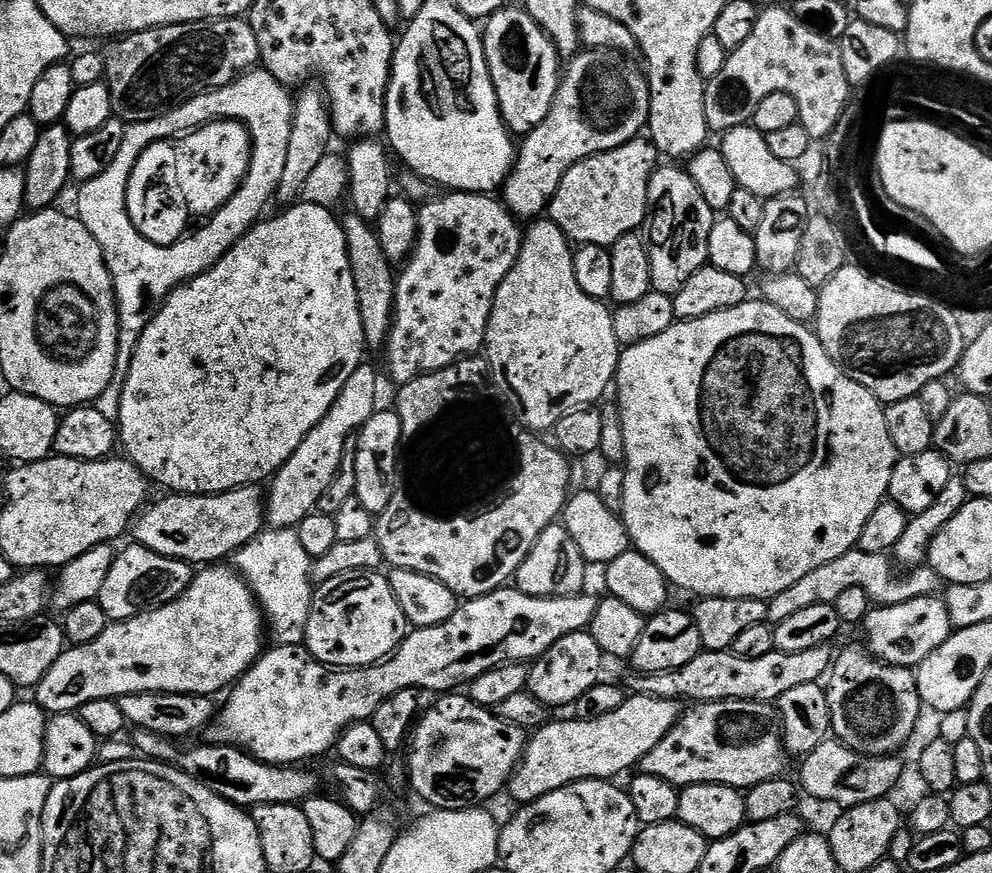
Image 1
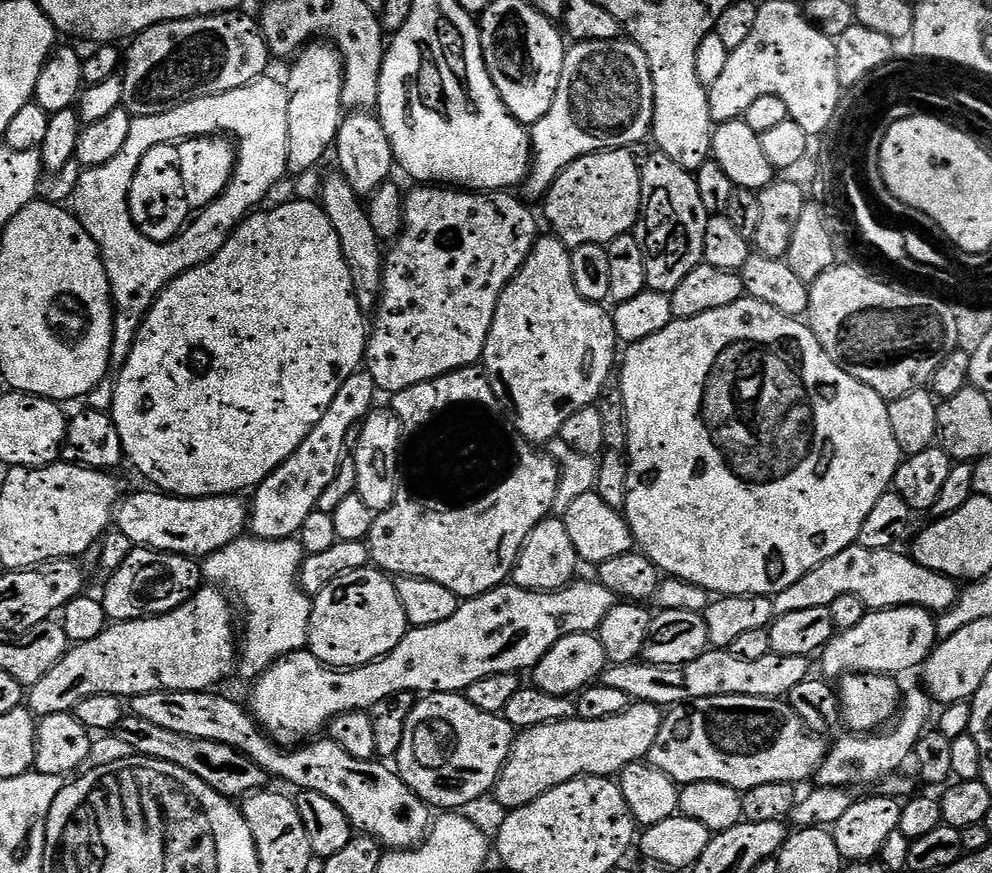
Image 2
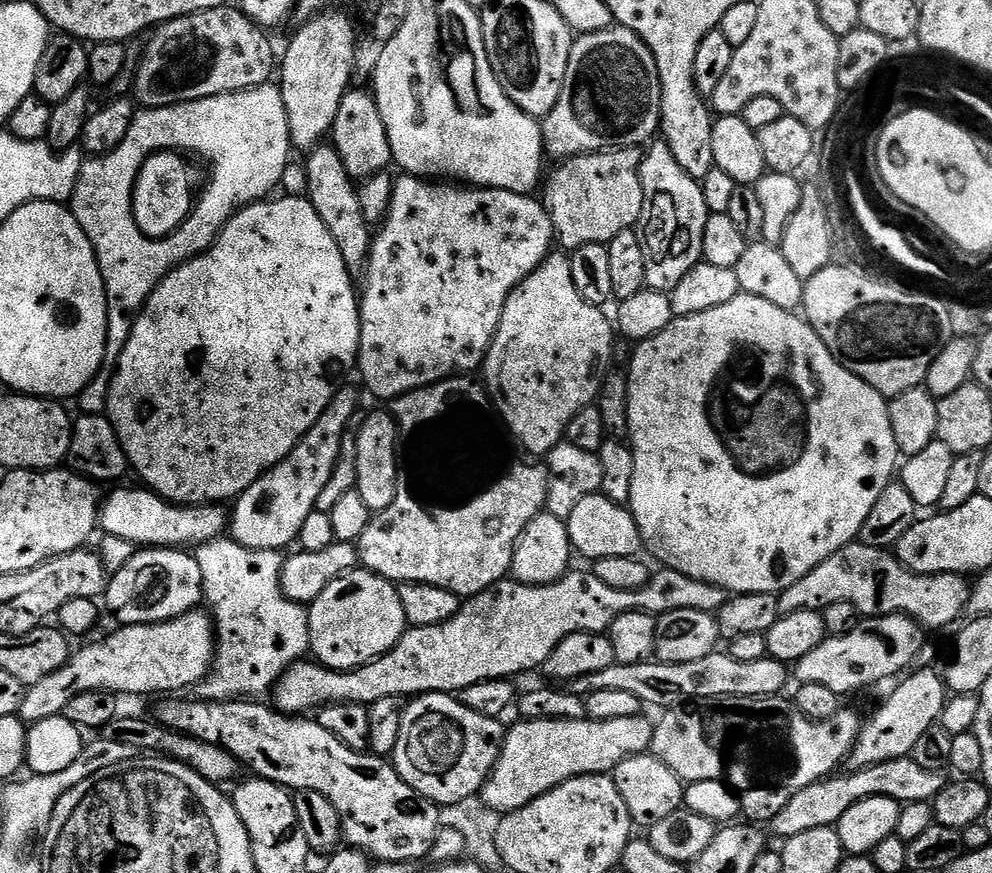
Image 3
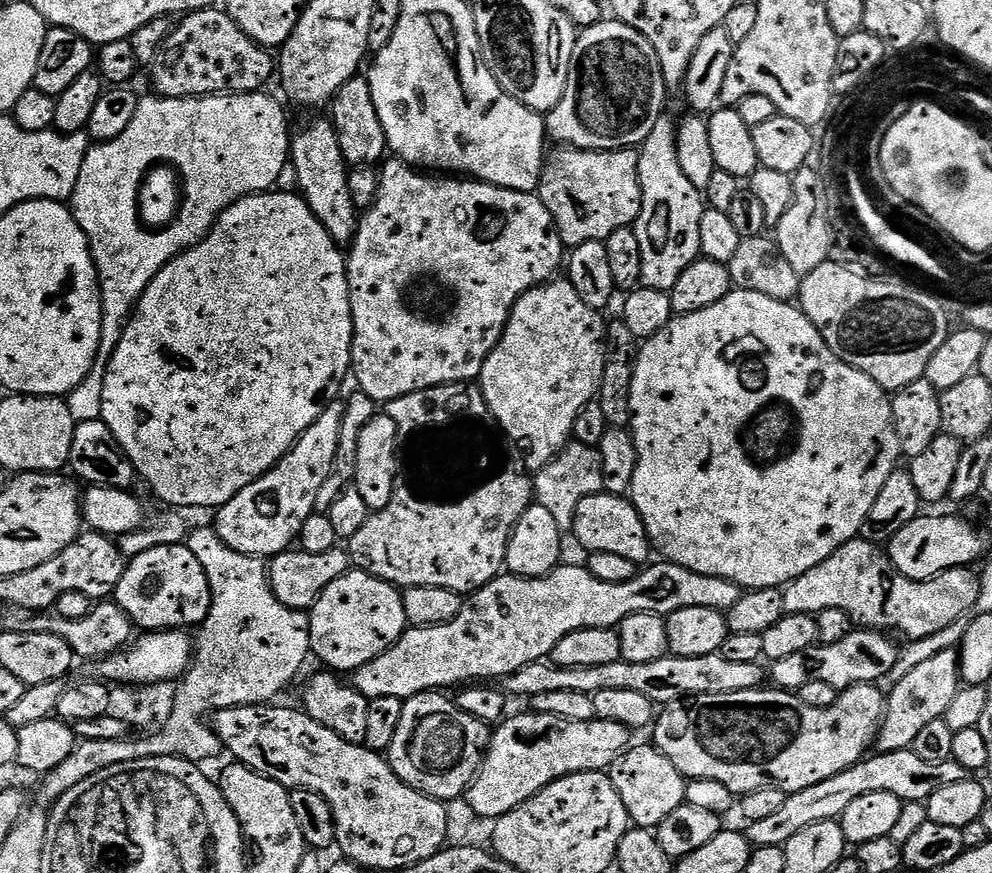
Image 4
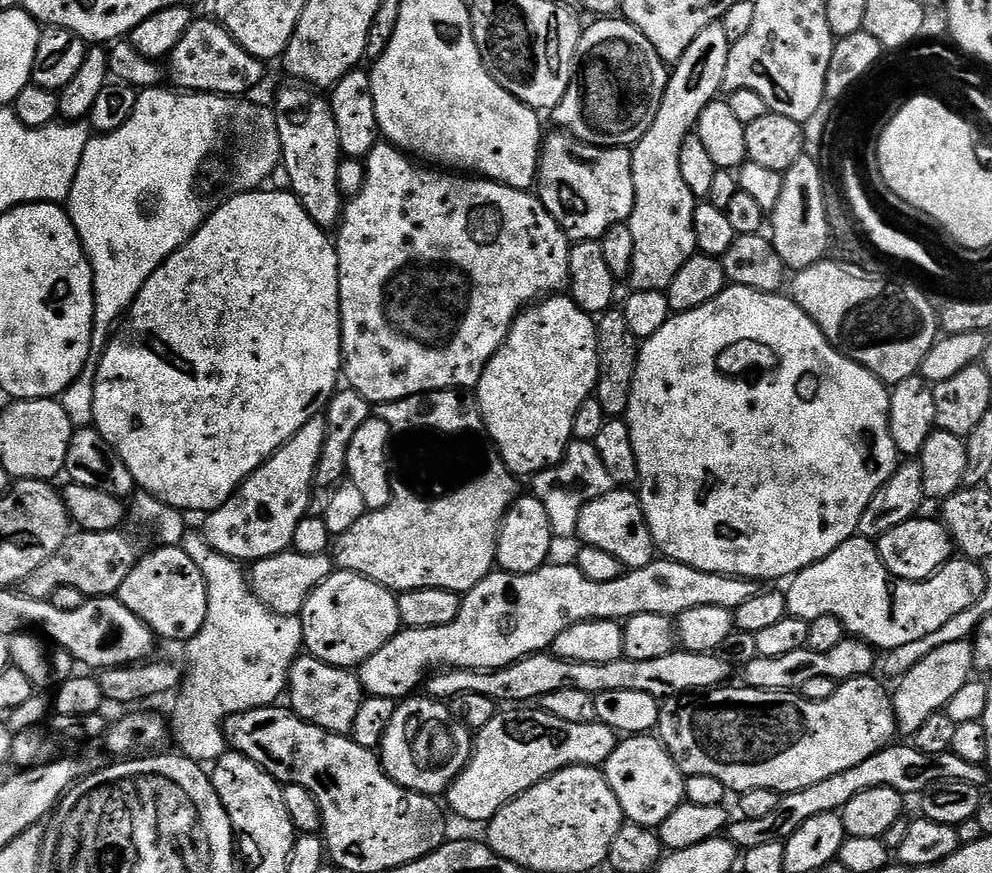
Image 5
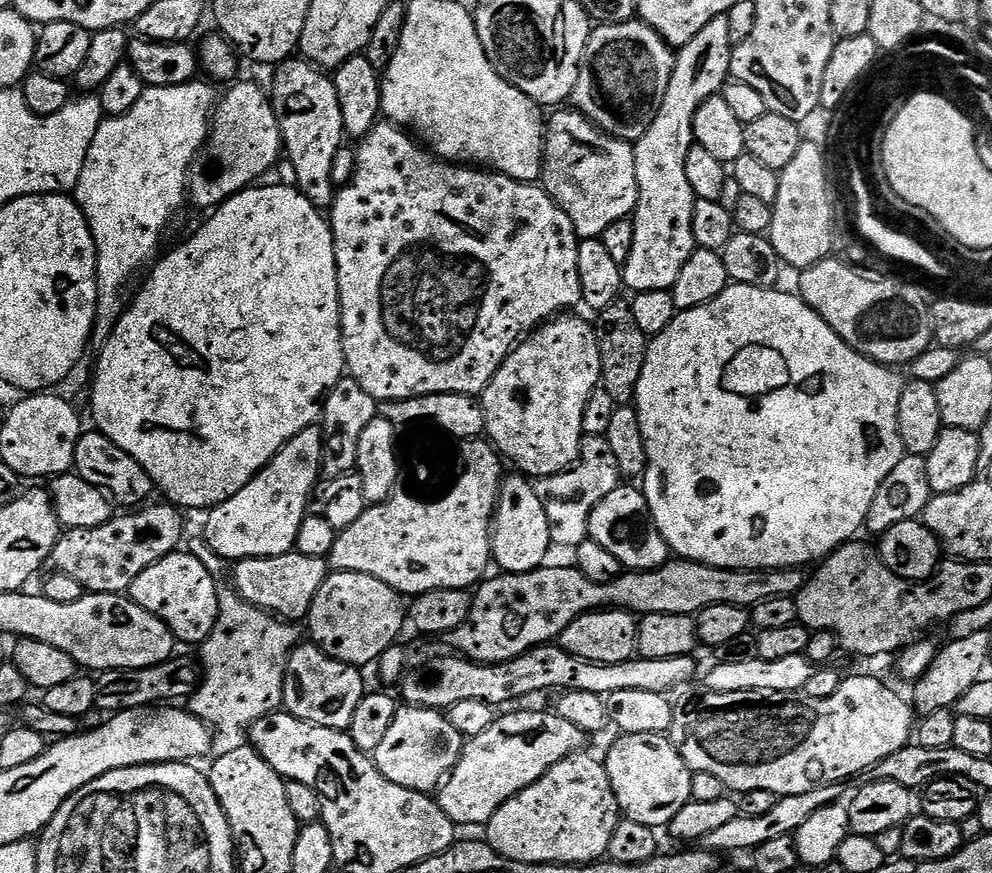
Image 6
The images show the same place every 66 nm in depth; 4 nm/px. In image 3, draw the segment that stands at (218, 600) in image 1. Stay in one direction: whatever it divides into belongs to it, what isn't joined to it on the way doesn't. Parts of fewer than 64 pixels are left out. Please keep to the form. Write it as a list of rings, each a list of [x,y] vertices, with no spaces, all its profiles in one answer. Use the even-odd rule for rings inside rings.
[[[193,610],[173,620],[161,624],[125,624],[117,627],[117,632],[109,634],[105,640],[96,640],[85,648],[80,648],[69,655],[68,661],[54,674],[46,674],[42,682],[31,685],[24,693],[24,701],[18,713],[25,725],[31,726],[42,722],[42,718],[50,718],[63,713],[66,702],[70,698],[78,698],[78,694],[90,690],[102,690],[113,694],[125,692],[128,696],[148,696],[151,692],[160,694],[180,694],[183,688],[191,689],[204,679],[204,675],[212,667],[214,655],[214,623],[207,611]]]

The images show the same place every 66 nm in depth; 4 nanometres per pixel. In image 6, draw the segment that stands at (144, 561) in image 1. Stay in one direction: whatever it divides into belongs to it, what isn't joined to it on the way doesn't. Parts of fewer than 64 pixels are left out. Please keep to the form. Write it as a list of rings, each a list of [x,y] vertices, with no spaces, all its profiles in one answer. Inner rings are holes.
[[[177,550],[154,562],[128,587],[127,595],[154,618],[166,622],[181,645],[200,646],[210,637],[219,618],[218,580],[210,570],[188,550]]]

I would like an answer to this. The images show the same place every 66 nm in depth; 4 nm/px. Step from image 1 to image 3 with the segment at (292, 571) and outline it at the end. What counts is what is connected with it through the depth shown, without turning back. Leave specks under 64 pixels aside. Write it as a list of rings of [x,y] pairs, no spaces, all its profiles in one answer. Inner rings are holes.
[[[226,536],[199,545],[194,555],[202,573],[204,600],[209,604],[215,638],[212,667],[195,685],[195,695],[201,700],[234,700],[260,698],[263,692],[271,693],[280,675],[291,664],[303,661],[311,649],[308,608],[286,599],[281,589],[280,574],[285,555],[281,551],[250,550]]]

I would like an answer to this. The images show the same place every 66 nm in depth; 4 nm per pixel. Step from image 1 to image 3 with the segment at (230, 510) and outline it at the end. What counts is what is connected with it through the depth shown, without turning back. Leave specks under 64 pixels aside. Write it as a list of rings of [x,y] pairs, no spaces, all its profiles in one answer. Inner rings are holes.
[[[124,486],[113,487],[116,489],[103,497],[98,524],[105,533],[128,539],[137,546],[184,550],[223,537],[229,527],[230,516],[227,511],[223,512],[223,507],[214,504],[181,506],[165,500],[144,486],[132,489],[120,487]]]

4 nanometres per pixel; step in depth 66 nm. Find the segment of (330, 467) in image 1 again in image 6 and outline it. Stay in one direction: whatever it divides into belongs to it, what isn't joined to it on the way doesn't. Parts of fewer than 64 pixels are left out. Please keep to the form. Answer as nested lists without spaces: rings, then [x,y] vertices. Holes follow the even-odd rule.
[[[313,426],[302,430],[264,467],[256,477],[234,498],[226,498],[216,508],[207,513],[208,521],[204,524],[202,539],[221,558],[228,562],[238,560],[253,560],[267,556],[281,556],[293,551],[298,538],[298,526],[302,526],[308,508],[308,495],[316,484],[316,479],[321,479],[322,465],[324,463],[324,433],[319,427]]]

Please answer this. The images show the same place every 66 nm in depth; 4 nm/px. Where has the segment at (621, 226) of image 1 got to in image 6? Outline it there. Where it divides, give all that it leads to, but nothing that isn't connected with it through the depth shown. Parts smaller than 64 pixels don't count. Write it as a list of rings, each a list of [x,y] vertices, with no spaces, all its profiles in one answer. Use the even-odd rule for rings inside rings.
[[[556,110],[546,120],[542,187],[570,218],[581,238],[603,237],[610,222],[629,219],[640,197],[636,149],[629,141],[607,136],[581,112]]]

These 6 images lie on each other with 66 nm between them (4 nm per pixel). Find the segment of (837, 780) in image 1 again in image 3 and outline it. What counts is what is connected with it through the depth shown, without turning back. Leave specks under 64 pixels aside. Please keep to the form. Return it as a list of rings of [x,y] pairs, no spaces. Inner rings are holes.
[[[935,667],[913,671],[905,675],[900,685],[888,696],[888,701],[863,721],[858,738],[848,752],[847,767],[853,772],[878,766],[882,762],[911,757],[918,738],[939,721],[946,699],[944,677]],[[908,676],[908,677],[907,677]],[[905,679],[905,680],[904,680]],[[904,680],[904,681],[903,681]]]

